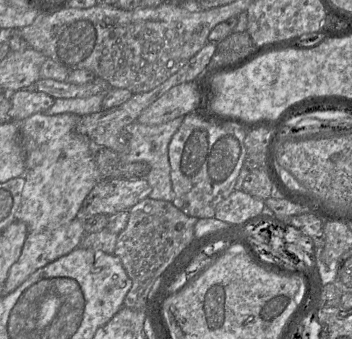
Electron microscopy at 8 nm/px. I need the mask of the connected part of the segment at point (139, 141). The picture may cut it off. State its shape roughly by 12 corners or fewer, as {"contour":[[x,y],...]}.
{"contour":[[183,121],[126,127],[121,162],[145,162],[148,198],[172,202],[168,146]]}

